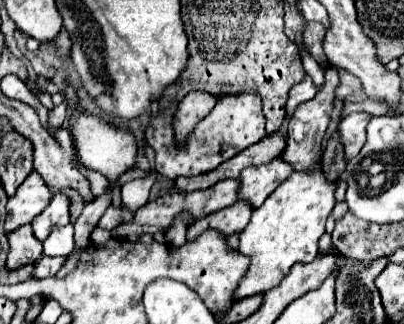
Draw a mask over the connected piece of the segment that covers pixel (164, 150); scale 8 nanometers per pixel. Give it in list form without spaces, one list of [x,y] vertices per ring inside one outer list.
[[[254,93],[218,97],[216,107],[196,125],[196,129],[188,137],[184,149],[176,149],[176,145],[174,145],[172,123],[170,123],[174,111],[176,111],[176,103],[170,109],[158,113],[158,117],[146,129],[146,141],[156,153],[156,171],[168,179],[176,179],[180,175],[192,177],[192,175],[212,171],[222,161],[234,157],[242,149],[246,149],[246,147],[250,147],[250,145],[254,145],[266,137],[262,103],[260,103],[258,95],[254,95]]]

